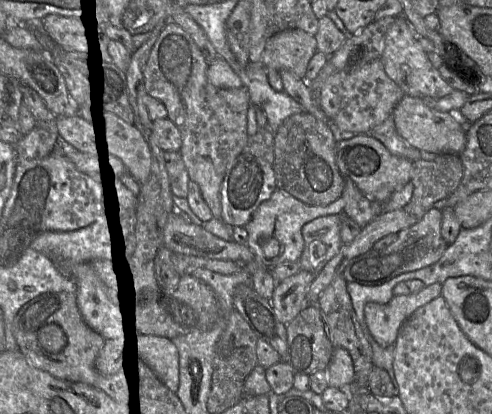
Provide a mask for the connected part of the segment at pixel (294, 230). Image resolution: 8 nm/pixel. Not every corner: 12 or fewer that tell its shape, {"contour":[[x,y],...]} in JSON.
{"contour":[[276,189],[245,228],[267,268],[299,261],[302,227],[342,214],[342,197],[305,204]]}

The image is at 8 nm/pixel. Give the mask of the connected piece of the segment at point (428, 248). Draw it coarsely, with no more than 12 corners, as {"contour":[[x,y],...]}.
{"contour":[[435,206],[382,250],[353,258],[347,282],[381,285],[436,263],[448,244]]}

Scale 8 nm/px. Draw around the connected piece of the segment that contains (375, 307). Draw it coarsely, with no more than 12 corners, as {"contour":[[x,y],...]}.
{"contour":[[434,283],[388,303],[364,307],[366,327],[381,346],[394,344],[403,322],[441,295]]}

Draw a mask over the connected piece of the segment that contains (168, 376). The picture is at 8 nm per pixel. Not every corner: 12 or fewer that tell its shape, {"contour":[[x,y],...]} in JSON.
{"contour":[[147,336],[149,364],[173,392],[179,351],[167,337]]}

